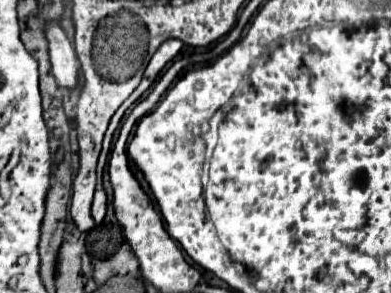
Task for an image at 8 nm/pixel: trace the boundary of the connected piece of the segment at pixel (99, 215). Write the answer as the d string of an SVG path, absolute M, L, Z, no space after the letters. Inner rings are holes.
M97 181L97 189L95 189L95 199L93 199L93 219L95 223L101 223L105 219L107 213L107 193L103 189L103 181Z

